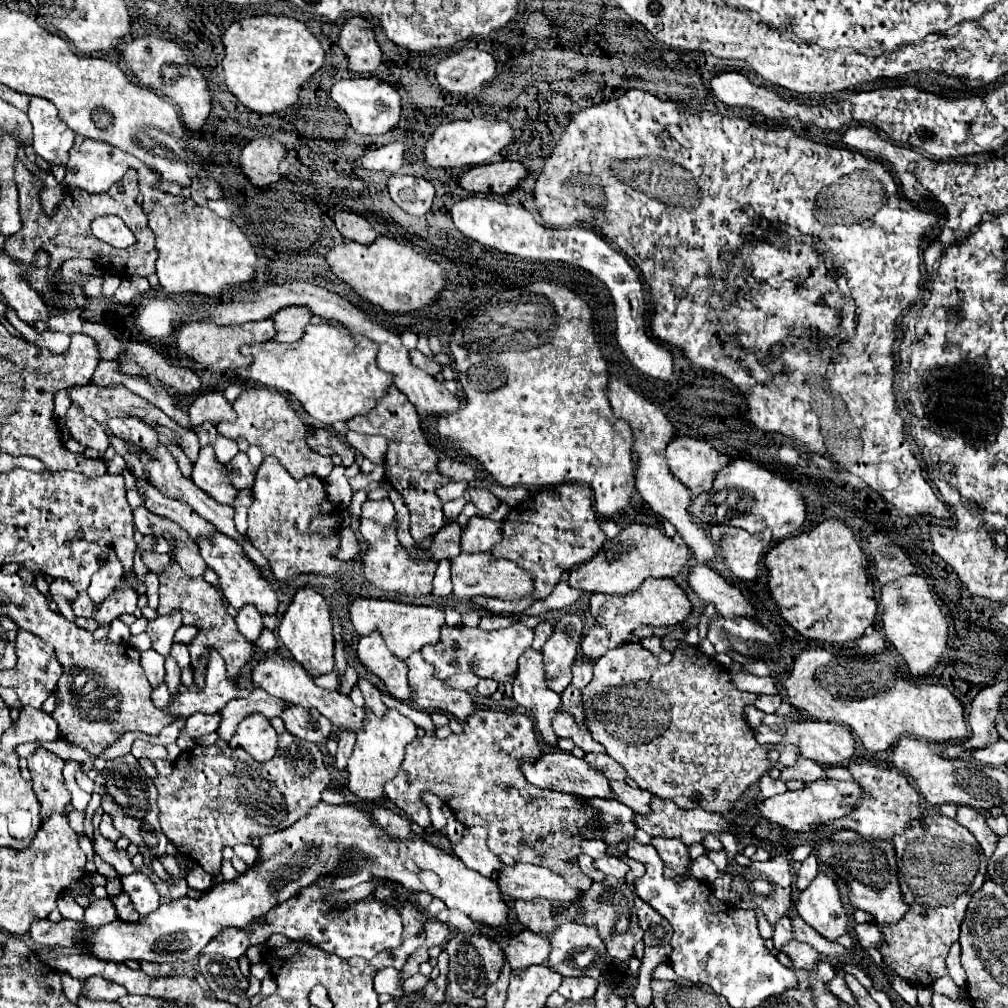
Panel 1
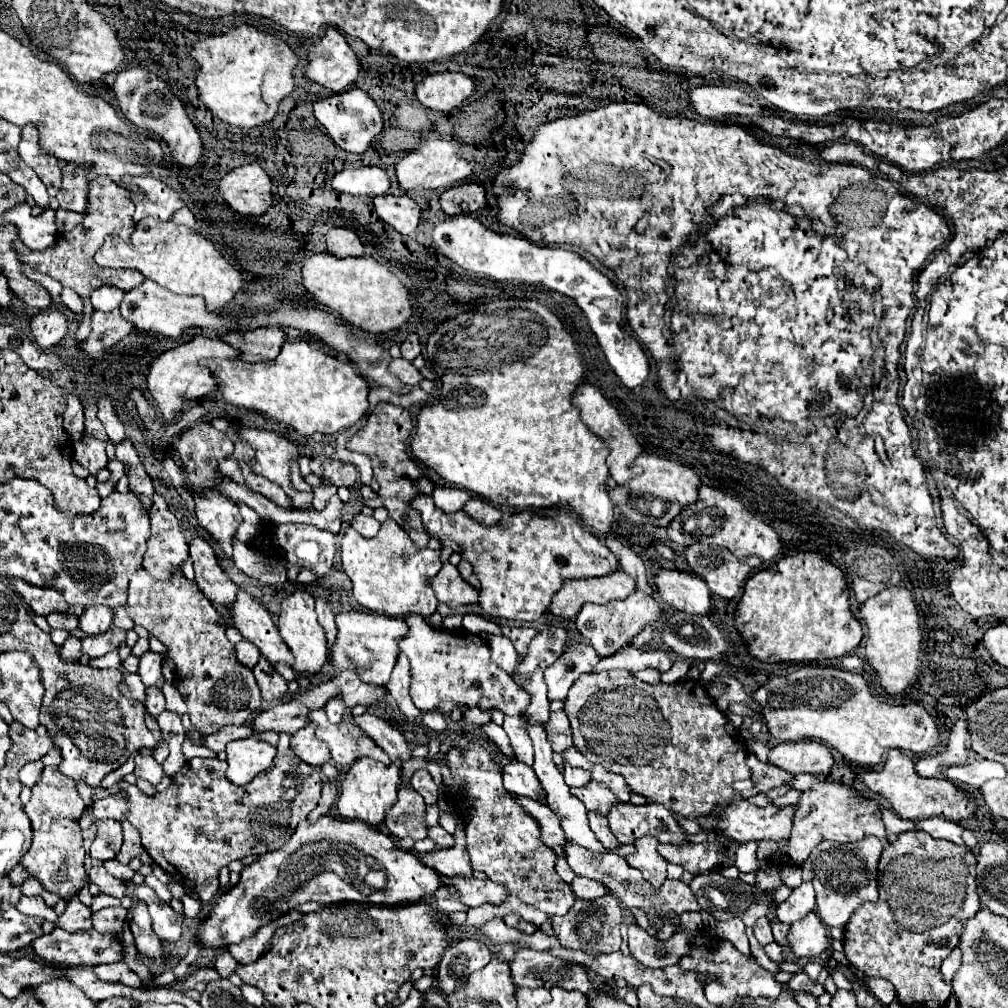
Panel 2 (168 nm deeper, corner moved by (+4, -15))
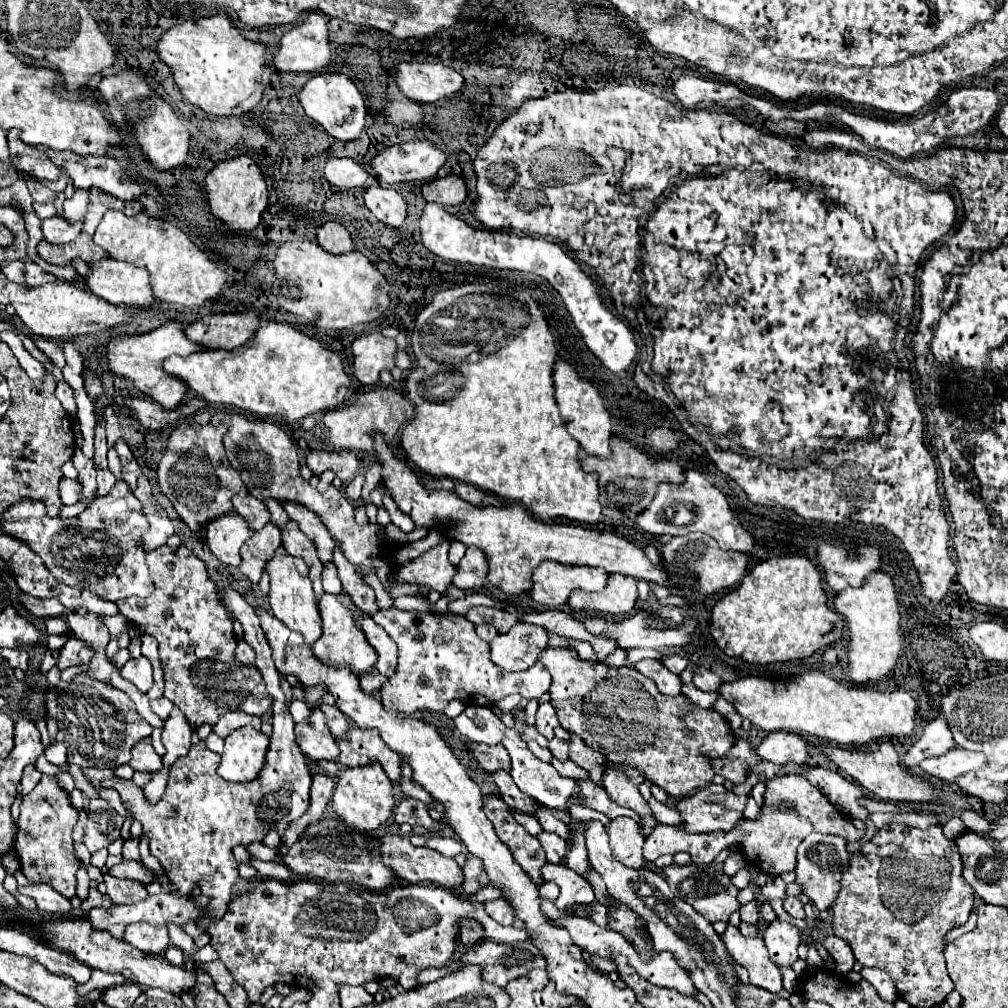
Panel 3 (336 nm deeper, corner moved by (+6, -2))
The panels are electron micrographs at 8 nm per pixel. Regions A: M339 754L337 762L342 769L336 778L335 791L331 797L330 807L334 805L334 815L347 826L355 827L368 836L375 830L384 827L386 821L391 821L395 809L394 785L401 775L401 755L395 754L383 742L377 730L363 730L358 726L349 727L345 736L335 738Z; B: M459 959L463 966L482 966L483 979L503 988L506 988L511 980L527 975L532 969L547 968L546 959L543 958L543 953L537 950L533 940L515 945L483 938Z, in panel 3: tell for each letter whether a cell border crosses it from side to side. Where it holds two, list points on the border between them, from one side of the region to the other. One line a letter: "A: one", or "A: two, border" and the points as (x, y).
A: two, border (342, 767), (376, 761), (392, 782)
B: one

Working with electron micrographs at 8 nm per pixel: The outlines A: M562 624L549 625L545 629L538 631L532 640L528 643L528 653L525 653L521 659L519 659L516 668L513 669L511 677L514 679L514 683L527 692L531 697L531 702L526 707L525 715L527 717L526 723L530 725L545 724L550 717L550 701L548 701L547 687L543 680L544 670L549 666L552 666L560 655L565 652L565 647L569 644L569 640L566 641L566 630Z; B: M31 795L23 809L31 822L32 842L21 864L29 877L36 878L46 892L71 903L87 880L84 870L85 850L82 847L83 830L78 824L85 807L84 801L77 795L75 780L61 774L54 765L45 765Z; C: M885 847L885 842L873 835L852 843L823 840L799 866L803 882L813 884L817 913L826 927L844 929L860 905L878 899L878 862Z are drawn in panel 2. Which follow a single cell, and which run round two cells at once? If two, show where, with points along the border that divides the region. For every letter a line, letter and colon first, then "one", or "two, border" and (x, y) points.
A: one
B: one
C: one

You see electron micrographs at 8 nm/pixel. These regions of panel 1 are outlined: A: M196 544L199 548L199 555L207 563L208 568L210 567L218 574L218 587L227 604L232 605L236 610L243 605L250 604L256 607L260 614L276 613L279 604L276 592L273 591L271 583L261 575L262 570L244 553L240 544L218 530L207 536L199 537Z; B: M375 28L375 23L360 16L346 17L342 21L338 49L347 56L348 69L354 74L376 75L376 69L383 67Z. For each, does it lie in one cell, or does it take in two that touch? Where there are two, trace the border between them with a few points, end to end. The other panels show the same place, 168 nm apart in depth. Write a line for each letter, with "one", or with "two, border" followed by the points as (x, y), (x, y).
A: one
B: one

